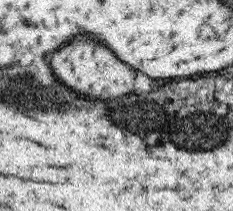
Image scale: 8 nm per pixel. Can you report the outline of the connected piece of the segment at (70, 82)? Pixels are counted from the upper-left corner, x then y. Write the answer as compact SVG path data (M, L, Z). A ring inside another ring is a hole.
M76 34L71 38L64 47L60 47L48 57L50 69L59 82L90 99L110 101L133 93L134 69L132 67L118 61L112 51L108 51L104 45L98 45L92 36L88 37L88 34Z

